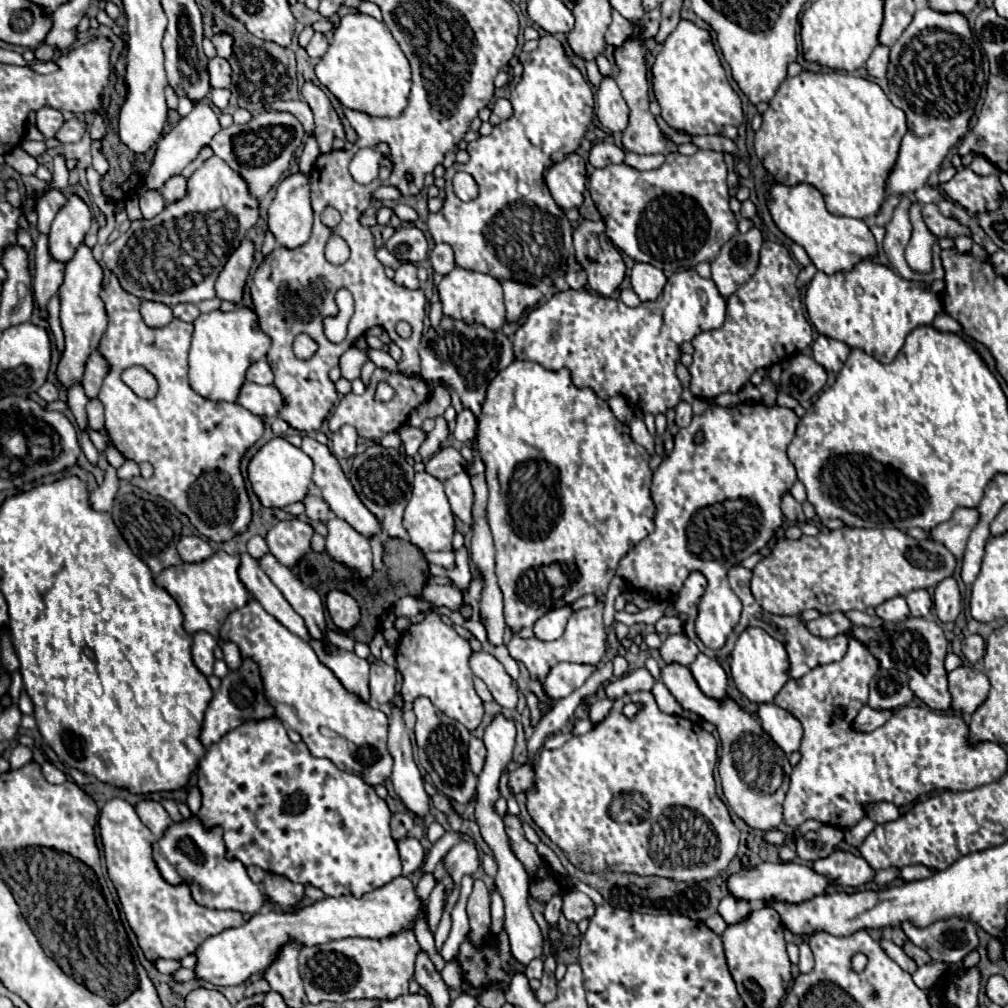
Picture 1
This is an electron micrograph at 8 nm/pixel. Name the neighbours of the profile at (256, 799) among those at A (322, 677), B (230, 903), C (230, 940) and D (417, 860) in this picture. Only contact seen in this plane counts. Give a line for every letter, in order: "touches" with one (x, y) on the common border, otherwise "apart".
A: touches (336, 765)
B: touches (223, 841)
C: touches (364, 893)
D: touches (399, 857)

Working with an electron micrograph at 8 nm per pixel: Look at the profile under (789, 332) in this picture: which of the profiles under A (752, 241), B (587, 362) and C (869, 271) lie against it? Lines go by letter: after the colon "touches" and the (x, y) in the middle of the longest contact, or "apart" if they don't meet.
A: touches (752, 275)
B: touches (718, 327)
C: touches (808, 321)

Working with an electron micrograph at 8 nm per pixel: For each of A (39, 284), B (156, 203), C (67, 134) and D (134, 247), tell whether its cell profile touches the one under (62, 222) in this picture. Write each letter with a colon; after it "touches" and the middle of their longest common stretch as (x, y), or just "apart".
A: touches (51, 255)
B: apart
C: apart
D: apart

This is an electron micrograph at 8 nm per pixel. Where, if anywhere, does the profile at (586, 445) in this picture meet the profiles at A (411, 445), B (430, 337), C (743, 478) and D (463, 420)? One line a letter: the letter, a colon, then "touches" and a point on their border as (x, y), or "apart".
A: apart
B: touches (490, 383)
C: touches (653, 523)
D: touches (475, 430)

